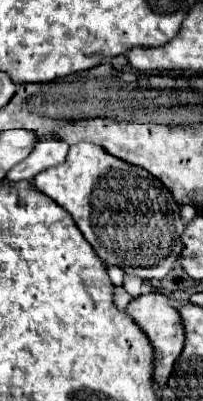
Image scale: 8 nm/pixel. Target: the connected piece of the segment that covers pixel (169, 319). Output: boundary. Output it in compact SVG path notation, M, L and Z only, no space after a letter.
M151 291L147 295L141 295L137 299L133 299L129 305L127 305L127 313L139 323L139 327L143 327L143 331L147 333L153 349L155 349L155 381L159 385L165 385L171 371L173 371L173 365L177 361L177 357L181 355L181 349L183 349L183 343L185 343L185 331L183 331L183 321L181 321L181 315L177 311L177 307L171 305L169 297L161 291Z

